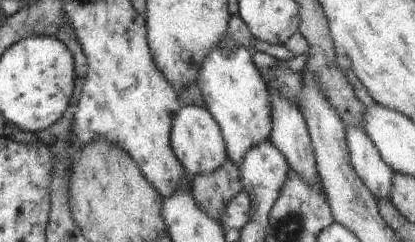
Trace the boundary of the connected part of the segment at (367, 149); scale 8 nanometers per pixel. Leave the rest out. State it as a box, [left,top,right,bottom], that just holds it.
[345,126,394,202]

